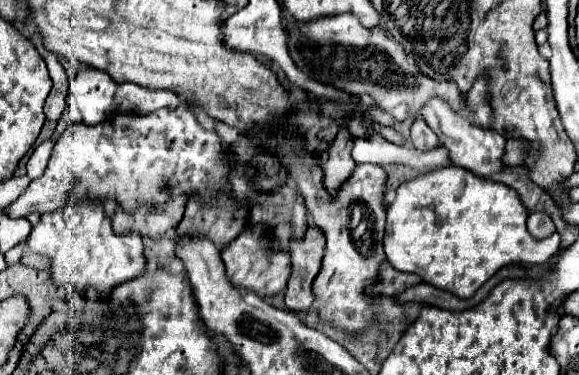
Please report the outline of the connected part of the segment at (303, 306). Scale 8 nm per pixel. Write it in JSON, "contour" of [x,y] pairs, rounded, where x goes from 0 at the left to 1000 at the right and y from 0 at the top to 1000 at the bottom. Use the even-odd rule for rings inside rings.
{"contour":[[[537,592],[530,629],[520,651],[503,651],[503,741],[492,773],[492,811],[503,832],[530,832],[541,784],[537,757],[547,741],[561,683],[561,629]]]}

